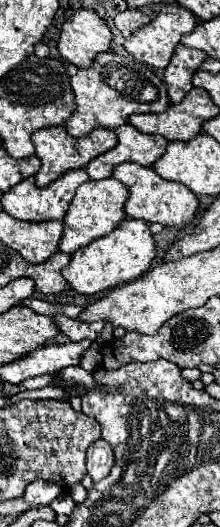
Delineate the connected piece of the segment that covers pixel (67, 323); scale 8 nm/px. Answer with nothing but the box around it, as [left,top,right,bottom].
[52,315,104,341]

